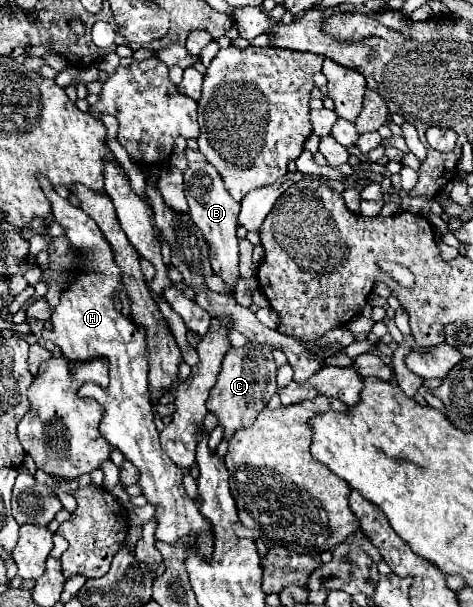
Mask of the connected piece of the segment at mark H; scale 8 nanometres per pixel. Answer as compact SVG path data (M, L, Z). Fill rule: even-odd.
M37 176L41 190L53 204L53 220L61 224L71 248L79 258L83 258L83 270L75 274L75 282L63 290L59 306L53 308L51 314L51 330L43 328L43 336L53 340L67 360L89 360L103 356L109 360L109 386L101 388L97 384L83 384L79 388L79 396L91 396L105 408L105 418L101 420L101 434L103 438L119 448L129 462L133 462L139 472L139 486L147 500L159 506L157 520L159 528L155 538L167 544L175 544L183 540L185 544L195 540L199 552L209 558L213 544L211 544L211 524L201 514L197 502L185 494L183 488L183 470L167 458L159 444L159 432L155 428L155 412L149 396L149 382L147 382L147 346L145 334L139 330L125 314L117 312L111 300L113 290L119 286L119 268L113 262L113 252L109 242L103 238L97 224L77 206L73 206L67 198L61 198L51 182L43 176Z

